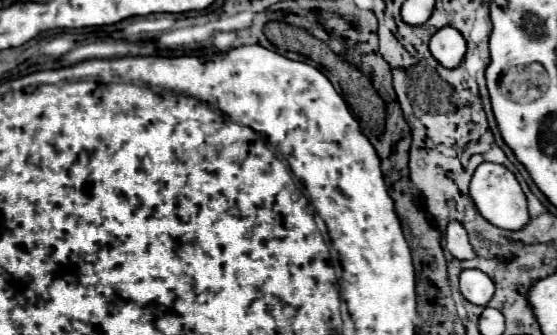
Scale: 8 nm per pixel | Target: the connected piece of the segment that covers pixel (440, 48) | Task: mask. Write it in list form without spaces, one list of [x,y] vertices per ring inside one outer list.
[[[443,27],[431,37],[429,49],[443,67],[453,69],[465,55],[465,39],[455,27]]]

